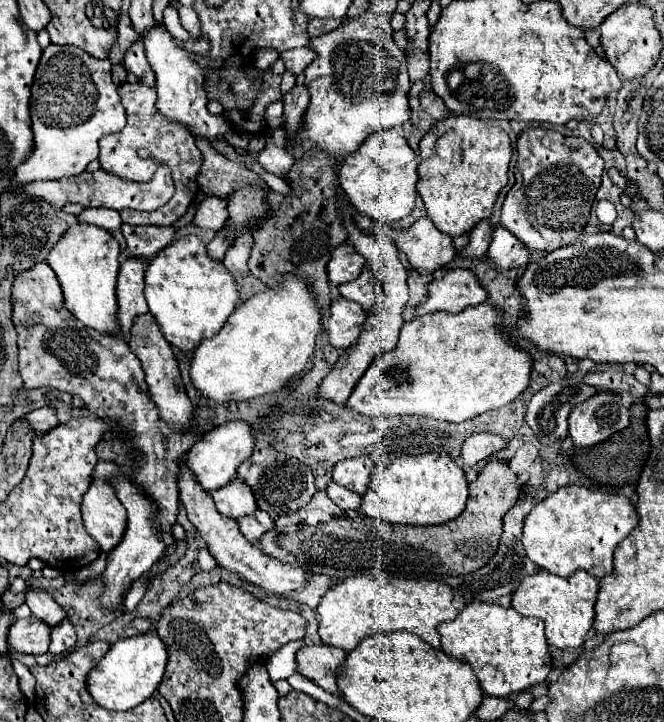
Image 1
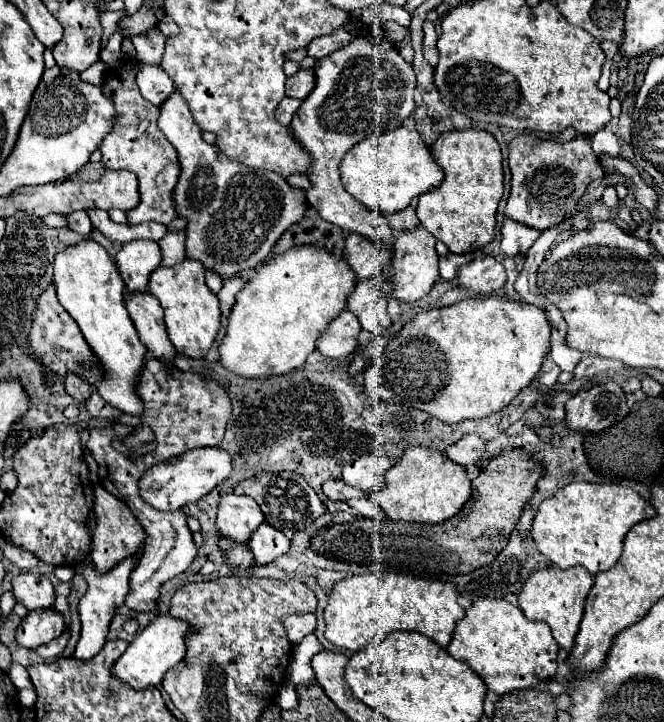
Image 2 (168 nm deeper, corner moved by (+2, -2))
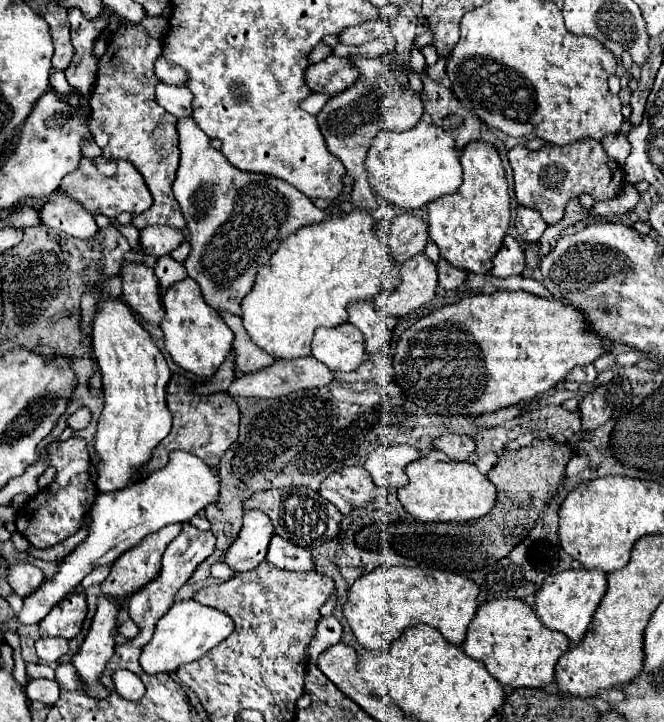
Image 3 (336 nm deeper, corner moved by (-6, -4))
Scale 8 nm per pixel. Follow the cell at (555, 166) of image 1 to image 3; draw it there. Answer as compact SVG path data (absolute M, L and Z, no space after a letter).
M581 138L567 146L547 144L541 150L515 146L509 150L509 162L515 174L517 202L525 208L537 210L547 226L557 224L565 214L565 206L579 194L587 192L595 200L607 200L617 196L623 184L623 168L611 160L601 142L593 138Z

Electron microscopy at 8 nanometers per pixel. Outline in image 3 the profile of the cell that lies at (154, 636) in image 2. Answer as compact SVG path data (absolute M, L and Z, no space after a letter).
M195 600L177 602L157 622L153 638L143 646L139 664L141 664L143 672L149 676L173 674L179 666L201 658L205 652L209 652L213 646L217 646L221 640L225 640L231 632L233 632L233 622L231 622L231 618L227 618L227 614L201 606Z

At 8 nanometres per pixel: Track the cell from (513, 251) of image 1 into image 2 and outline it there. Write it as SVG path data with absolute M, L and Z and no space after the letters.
M505 218L501 234L503 234L501 250L513 258L519 254L525 254L533 246L533 242L539 238L539 232L535 228L523 226L511 218Z

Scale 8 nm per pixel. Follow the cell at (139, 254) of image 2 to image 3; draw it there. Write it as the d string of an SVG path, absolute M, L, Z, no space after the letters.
M143 228L141 230L141 238L139 238L139 252L141 254L151 254L151 256L163 256L163 254L171 254L181 242L183 242L185 234L183 232L175 232L175 228Z

